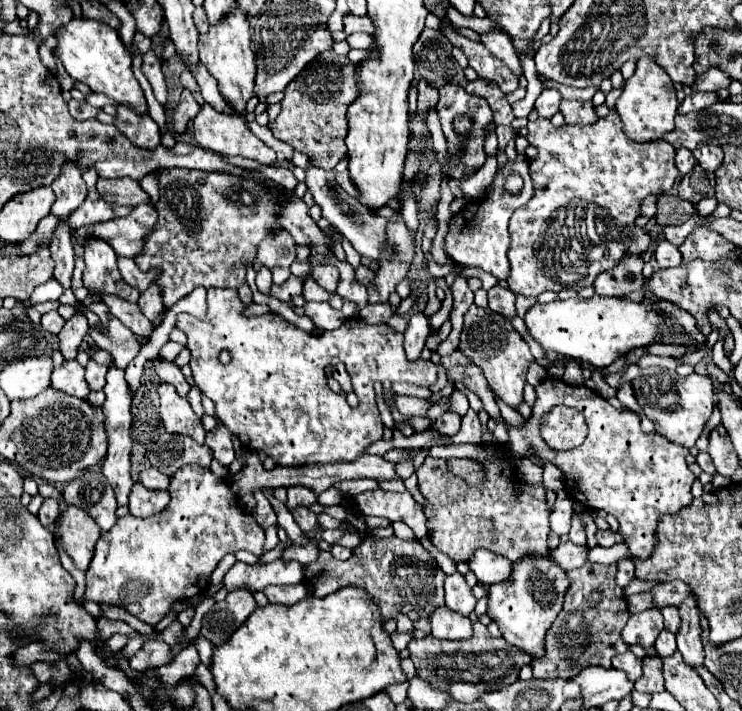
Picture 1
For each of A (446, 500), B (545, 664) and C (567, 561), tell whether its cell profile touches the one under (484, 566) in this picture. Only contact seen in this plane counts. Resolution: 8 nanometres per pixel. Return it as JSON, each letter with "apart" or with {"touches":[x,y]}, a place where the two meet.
{"A":{"touches":[490,551]},"B":"apart","C":"apart"}

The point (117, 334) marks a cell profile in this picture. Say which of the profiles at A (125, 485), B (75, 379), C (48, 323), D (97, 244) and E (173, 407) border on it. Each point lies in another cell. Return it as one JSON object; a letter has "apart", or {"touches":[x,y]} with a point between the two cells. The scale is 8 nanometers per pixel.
{"A":{"touches":[117,367]},"B":"apart","C":"apart","D":"apart","E":"apart"}

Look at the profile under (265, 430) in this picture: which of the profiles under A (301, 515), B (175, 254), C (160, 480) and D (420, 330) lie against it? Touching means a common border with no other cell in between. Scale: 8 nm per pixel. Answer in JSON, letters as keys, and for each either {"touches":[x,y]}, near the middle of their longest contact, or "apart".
{"A":"apart","B":{"touches":[223,287]},"C":"apart","D":{"touches":[405,351]}}

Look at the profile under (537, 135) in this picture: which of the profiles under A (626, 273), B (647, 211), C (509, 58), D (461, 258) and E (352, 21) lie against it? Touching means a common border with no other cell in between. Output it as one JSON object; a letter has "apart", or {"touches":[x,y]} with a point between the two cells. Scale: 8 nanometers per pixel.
{"A":{"touches":[615,265]},"B":{"touches":[646,196]},"C":"apart","D":{"touches":[511,217]},"E":"apart"}

